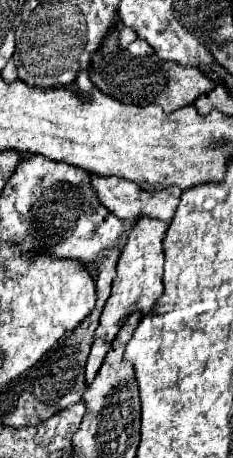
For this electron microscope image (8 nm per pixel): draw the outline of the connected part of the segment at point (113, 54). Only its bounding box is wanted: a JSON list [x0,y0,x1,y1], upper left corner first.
[91,23,215,113]

